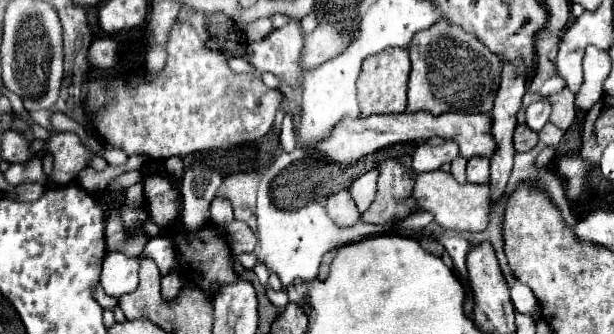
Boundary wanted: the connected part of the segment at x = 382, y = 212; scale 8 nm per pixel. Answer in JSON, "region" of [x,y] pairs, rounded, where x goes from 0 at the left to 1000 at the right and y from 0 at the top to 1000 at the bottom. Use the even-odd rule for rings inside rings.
{"region":[[[645,476],[619,488],[616,512],[619,512],[619,530],[616,530],[612,596],[599,620],[599,632],[590,638],[586,656],[596,668],[629,674],[674,632],[678,608],[668,596],[674,542]]]}

